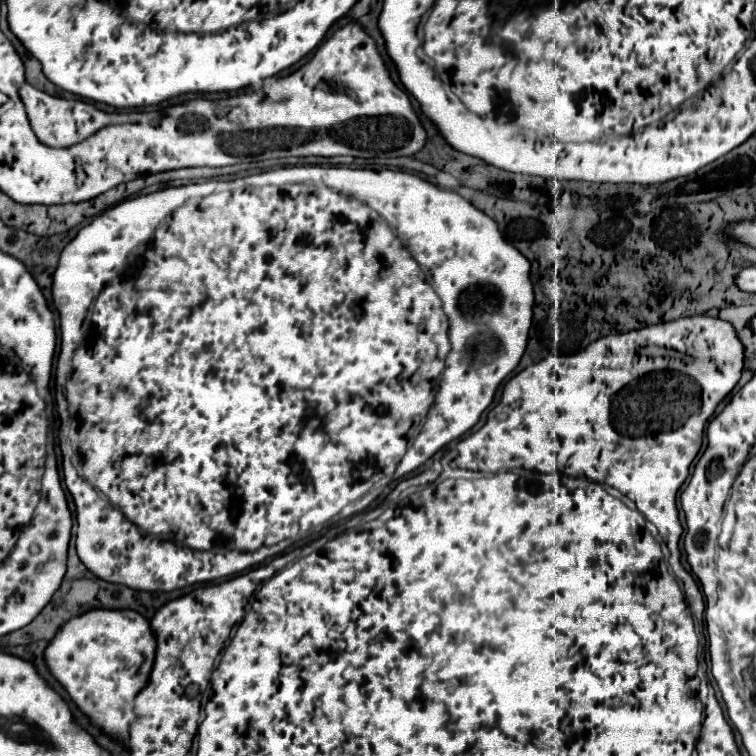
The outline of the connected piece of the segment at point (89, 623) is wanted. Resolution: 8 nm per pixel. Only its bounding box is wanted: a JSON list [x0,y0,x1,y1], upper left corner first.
[45,610,155,744]

